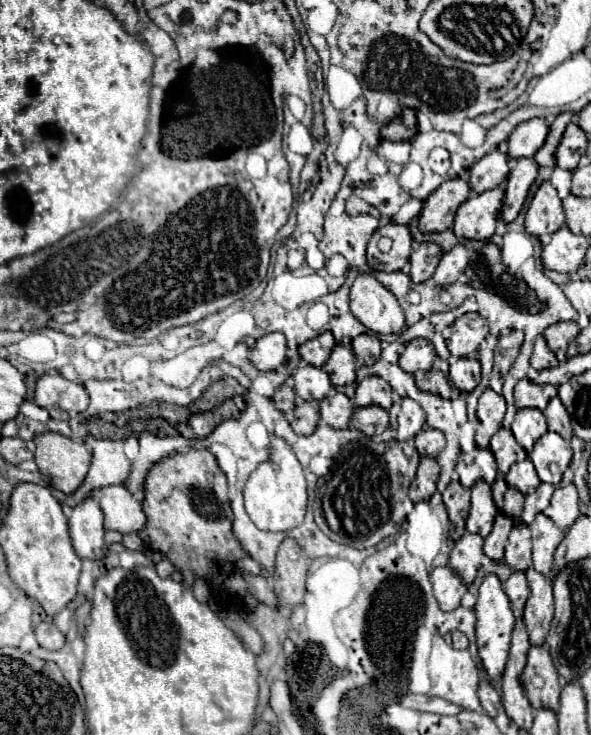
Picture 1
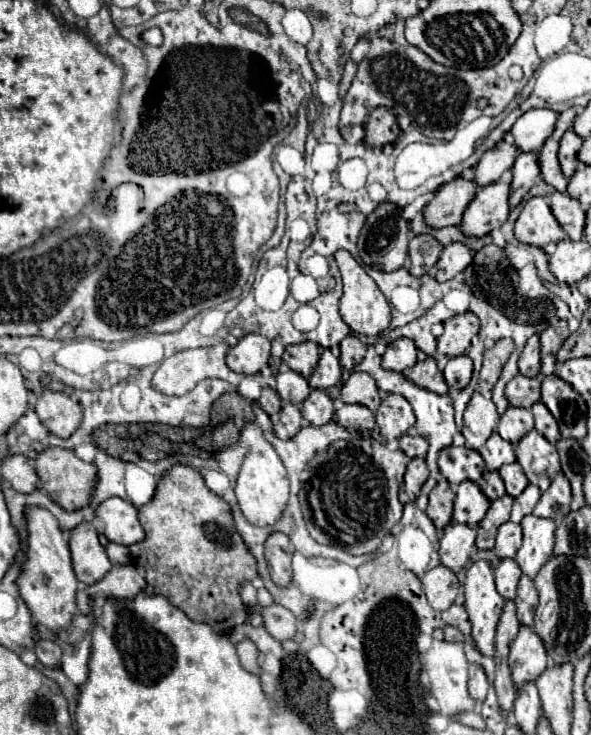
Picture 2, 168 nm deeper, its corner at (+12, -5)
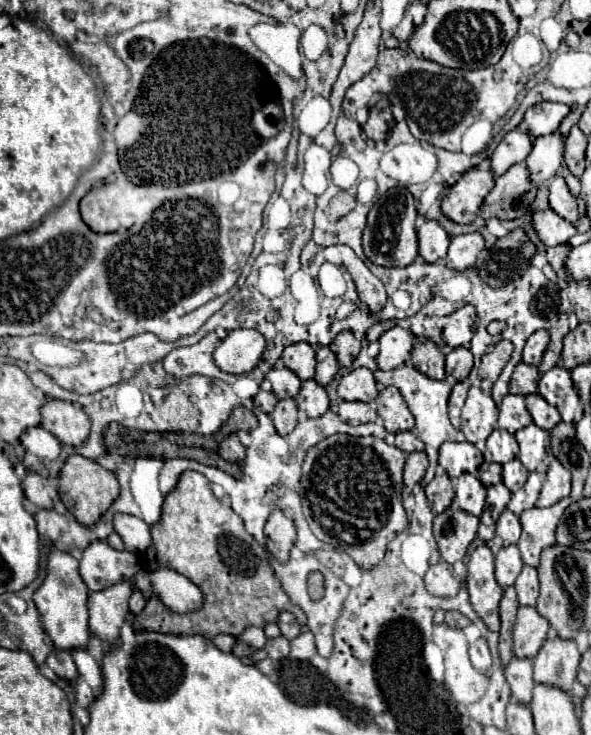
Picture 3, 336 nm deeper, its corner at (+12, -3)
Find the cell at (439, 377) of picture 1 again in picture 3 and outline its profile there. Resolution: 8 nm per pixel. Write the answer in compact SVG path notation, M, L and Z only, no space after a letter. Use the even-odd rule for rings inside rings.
M420 340L412 348L412 364L434 380L444 380L444 354L432 340Z

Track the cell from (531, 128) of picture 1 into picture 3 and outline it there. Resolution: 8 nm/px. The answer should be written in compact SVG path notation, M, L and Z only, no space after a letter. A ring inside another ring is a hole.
M540 102L532 108L528 108L528 112L524 116L524 124L528 126L528 132L532 132L534 138L546 136L546 134L552 134L554 130L558 130L560 122L568 116L570 110L572 108L566 104Z

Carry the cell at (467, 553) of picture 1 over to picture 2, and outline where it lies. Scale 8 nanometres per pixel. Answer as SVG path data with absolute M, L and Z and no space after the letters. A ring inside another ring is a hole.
M448 524L442 532L440 550L438 550L442 564L452 572L460 572L470 560L470 552L474 550L474 540L476 540L474 528Z

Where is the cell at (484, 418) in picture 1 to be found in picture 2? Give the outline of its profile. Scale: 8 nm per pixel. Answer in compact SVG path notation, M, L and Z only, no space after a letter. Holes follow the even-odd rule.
M480 392L472 394L472 400L466 406L464 412L464 428L462 434L466 438L466 446L478 450L492 434L496 422L498 422L498 412L492 400L486 400Z

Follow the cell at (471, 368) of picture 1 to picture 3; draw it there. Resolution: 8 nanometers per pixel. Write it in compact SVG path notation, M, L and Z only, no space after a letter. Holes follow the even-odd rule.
M464 346L454 348L450 354L446 354L446 374L454 376L458 382L464 380L472 370L472 354Z

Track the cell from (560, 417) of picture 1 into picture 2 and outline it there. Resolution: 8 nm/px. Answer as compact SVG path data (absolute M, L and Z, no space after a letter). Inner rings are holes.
M536 402L530 410L532 410L534 420L536 420L536 430L538 430L550 444L556 444L556 442L560 440L560 430L558 430L558 422L556 422L554 416L550 414L550 410L548 410L542 402Z

